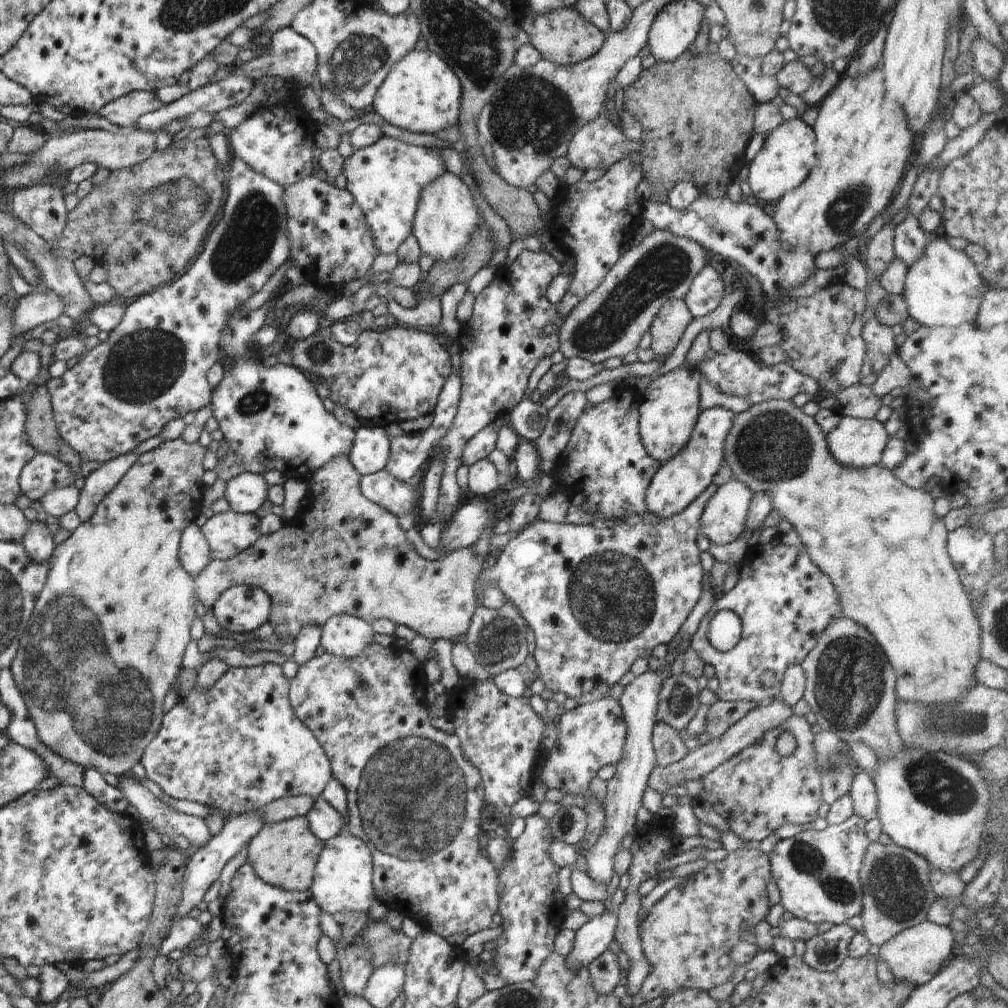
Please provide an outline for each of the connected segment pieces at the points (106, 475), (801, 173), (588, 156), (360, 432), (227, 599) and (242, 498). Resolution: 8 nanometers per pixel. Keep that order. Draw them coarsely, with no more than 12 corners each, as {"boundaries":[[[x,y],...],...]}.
{"boundaries":[[[132,451],[85,478],[74,508],[82,523],[138,460]],[[801,117],[766,135],[749,162],[763,206],[806,180],[818,157]],[[604,111],[574,133],[566,157],[608,170],[636,151]],[[383,427],[356,430],[349,461],[359,475],[385,468],[391,441]],[[261,588],[226,589],[211,605],[225,631],[247,635],[268,622]],[[242,473],[226,483],[232,511],[254,513],[268,498],[262,475]]]}

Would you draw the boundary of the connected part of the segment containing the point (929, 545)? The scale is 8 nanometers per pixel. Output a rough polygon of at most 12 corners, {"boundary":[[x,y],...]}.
{"boundary":[[792,401],[735,415],[766,493],[867,628],[898,701],[977,682],[936,494],[841,465]]}

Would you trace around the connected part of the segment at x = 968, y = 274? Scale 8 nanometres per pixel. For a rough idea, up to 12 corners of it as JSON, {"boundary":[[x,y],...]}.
{"boundary":[[940,232],[907,267],[909,316],[957,327],[986,286],[974,261]]}

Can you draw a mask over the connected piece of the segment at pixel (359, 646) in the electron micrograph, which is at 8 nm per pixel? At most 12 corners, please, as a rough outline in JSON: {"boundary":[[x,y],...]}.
{"boundary":[[339,614],[321,626],[326,653],[350,658],[372,643],[371,624]]}

